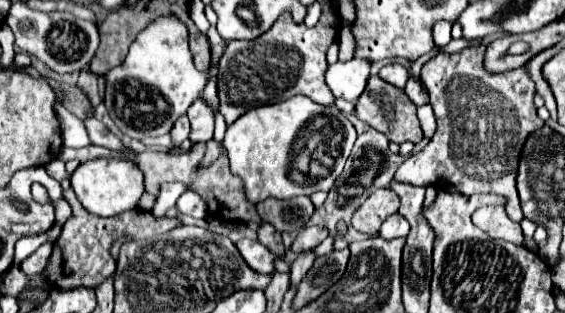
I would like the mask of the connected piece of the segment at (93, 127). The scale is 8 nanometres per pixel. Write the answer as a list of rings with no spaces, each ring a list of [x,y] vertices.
[[[87,118],[87,120],[85,120],[85,126],[87,126],[87,132],[91,134],[91,142],[93,142],[93,144],[105,146],[105,148],[109,148],[109,150],[119,150],[119,148],[123,148],[121,140],[119,140],[115,134],[111,134],[111,132],[105,128],[105,124],[101,124],[97,118]]]

